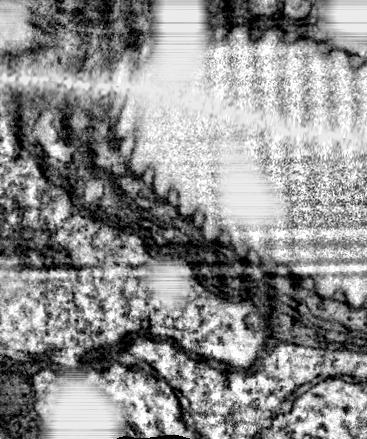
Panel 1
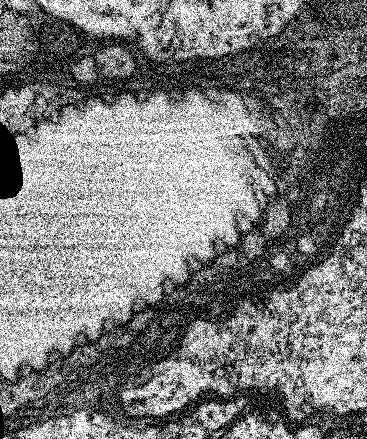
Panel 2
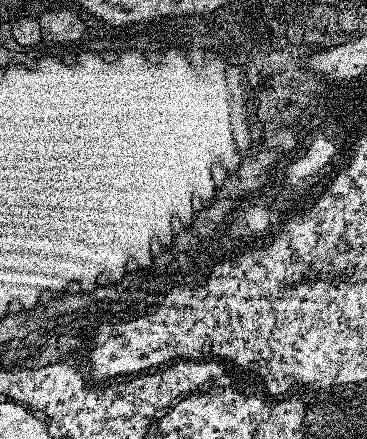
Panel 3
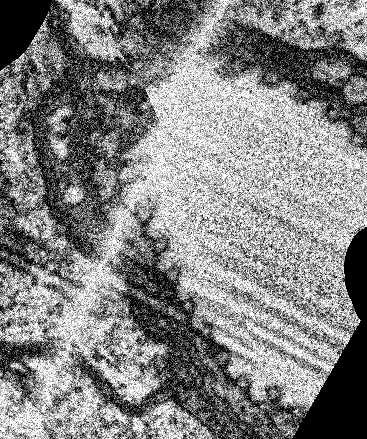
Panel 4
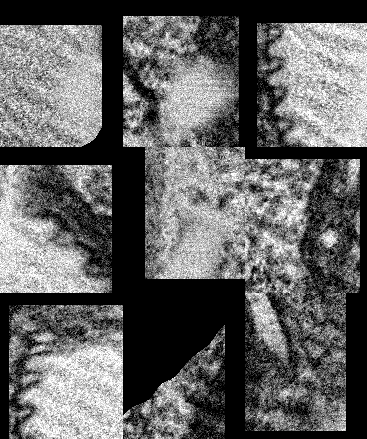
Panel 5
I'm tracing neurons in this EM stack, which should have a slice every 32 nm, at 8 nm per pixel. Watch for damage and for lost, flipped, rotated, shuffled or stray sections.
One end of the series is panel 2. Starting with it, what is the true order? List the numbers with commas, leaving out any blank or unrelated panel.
2, 5, 3, 1, 4

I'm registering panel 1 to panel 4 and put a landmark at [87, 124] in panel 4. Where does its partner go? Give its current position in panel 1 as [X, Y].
[72, 116]

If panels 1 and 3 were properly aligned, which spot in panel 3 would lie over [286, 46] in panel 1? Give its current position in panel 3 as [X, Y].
[38, 73]

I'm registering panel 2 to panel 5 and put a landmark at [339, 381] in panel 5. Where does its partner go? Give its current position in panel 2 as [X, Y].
[304, 67]

